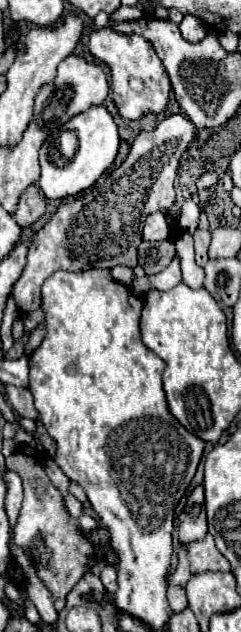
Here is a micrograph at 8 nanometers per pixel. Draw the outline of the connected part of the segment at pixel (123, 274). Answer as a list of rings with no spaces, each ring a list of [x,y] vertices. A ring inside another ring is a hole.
[[[118,265],[112,268],[111,276],[115,281],[121,284],[130,283],[134,279],[133,270],[125,265]]]

